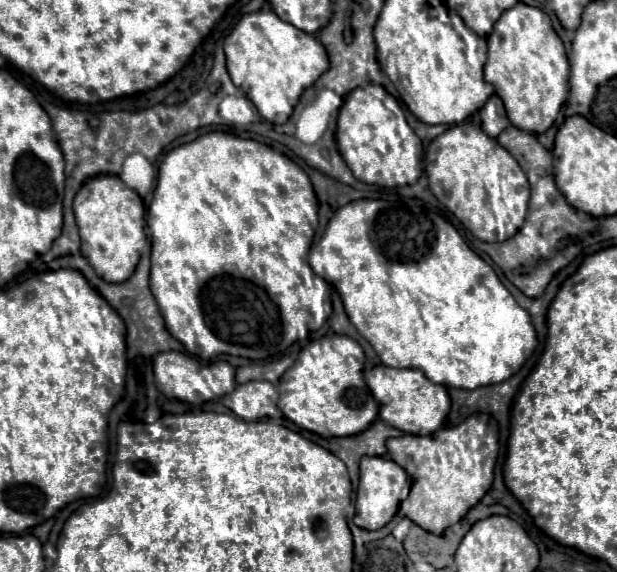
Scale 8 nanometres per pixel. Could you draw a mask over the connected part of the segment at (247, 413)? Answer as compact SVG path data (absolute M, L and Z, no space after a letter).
M249 381L237 385L237 389L229 395L223 395L221 401L237 417L245 421L257 421L263 417L271 417L271 419L281 417L281 411L277 407L279 393L275 385L269 381Z

